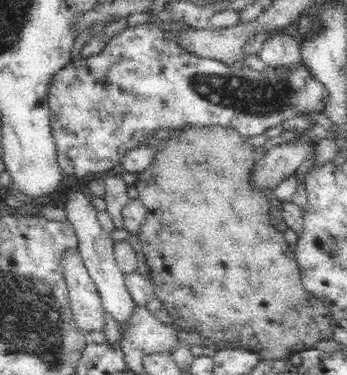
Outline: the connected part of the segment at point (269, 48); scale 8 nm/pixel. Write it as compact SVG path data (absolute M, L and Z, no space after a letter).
M280 31L265 39L257 56L269 67L290 67L301 59L300 46L292 35Z

